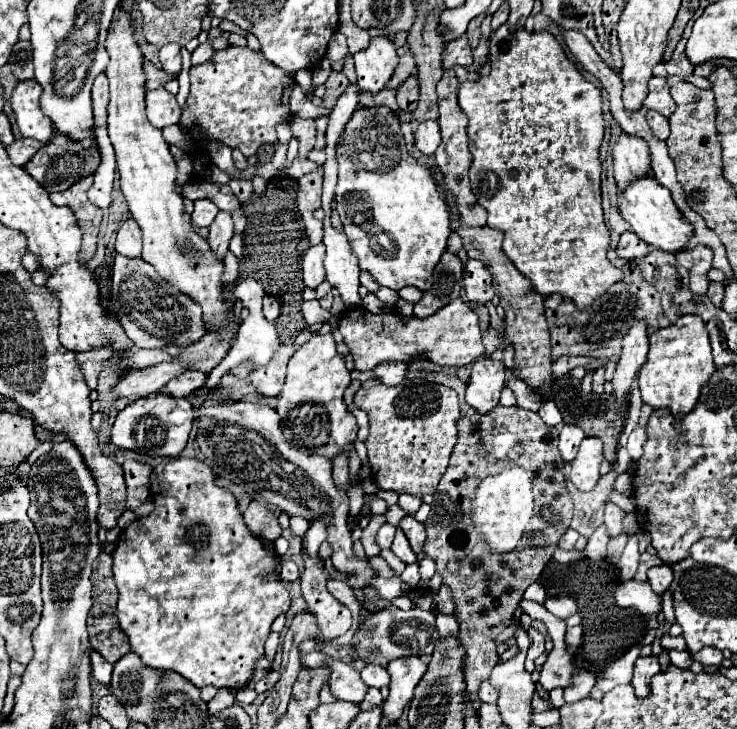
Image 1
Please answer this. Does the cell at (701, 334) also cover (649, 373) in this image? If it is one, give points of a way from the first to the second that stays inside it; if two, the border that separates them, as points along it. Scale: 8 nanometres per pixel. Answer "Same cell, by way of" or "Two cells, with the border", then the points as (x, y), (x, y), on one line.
Same cell, by way of (696, 357), (687, 359), (662, 379)

